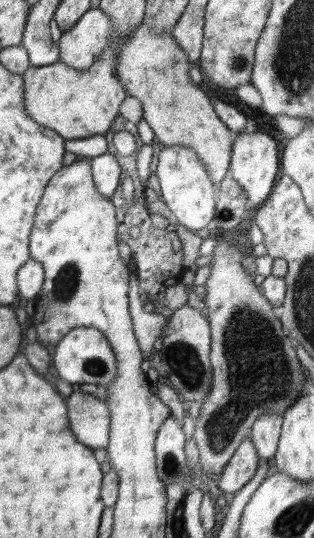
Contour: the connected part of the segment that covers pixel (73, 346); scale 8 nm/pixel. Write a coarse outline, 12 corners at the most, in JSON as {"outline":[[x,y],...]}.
{"outline":[[72,328],[52,360],[60,378],[107,387],[118,375],[109,340]]}

